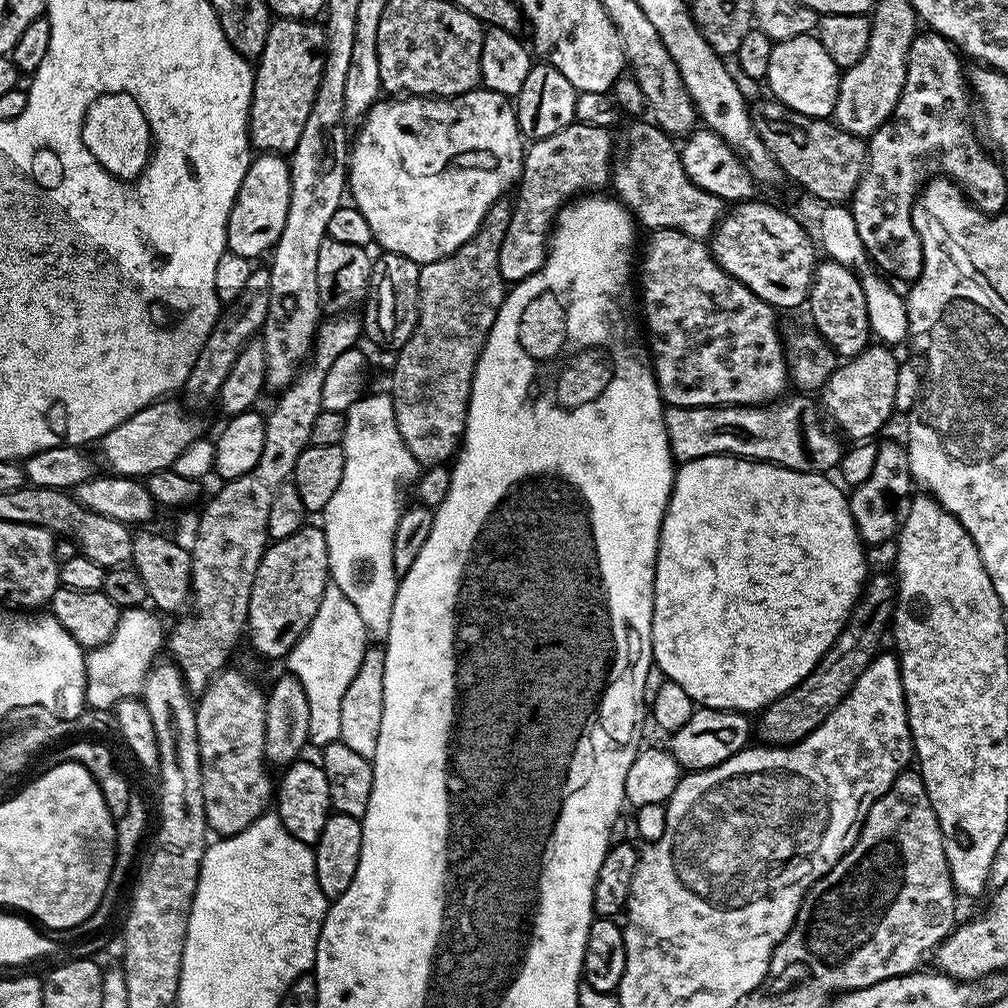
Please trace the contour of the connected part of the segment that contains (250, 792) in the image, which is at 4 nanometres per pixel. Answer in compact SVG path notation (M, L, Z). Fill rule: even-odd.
M225 670L219 672L212 681L206 686L206 690L199 693L198 703L195 705L197 718L197 734L198 746L200 747L200 762L201 762L201 782L202 782L202 798L205 800L205 818L208 819L208 827L217 837L233 836L242 830L246 830L246 826L250 826L250 822L255 820L269 811L270 805L274 800L274 780L268 777L270 771L269 765L264 759L264 735L266 734L266 692L262 687L259 688L254 681L248 676L243 676L240 672L231 672Z

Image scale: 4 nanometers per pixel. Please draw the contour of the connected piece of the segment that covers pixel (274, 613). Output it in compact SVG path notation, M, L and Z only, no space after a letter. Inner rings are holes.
M323 527L299 528L290 538L273 540L258 562L258 574L250 590L246 640L260 656L268 660L283 661L300 641L310 626L314 614L318 614L318 602L330 583L328 555Z

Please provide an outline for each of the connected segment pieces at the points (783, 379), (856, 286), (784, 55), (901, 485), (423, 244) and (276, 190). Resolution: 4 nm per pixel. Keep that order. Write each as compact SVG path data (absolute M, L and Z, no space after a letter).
M657 228L651 233L648 245L643 245L642 255L638 260L638 304L642 309L642 324L646 329L646 348L650 353L652 372L658 382L660 397L668 406L690 406L691 408L723 408L725 406L763 406L776 401L785 395L790 388L790 373L786 344L780 340L780 332L776 329L777 309L767 304L758 294L754 294L746 286L742 286L712 257L712 249L705 241L696 240L693 236L682 234L678 230Z
M827 258L821 259L816 269L812 271L812 289L808 292L807 308L812 315L811 327L824 339L825 344L836 353L837 357L851 358L857 356L863 348L869 347L870 329L866 314L866 294L860 285L859 275L853 269Z
M814 34L777 40L770 50L770 66L766 88L781 104L798 110L798 114L812 116L816 120L831 117L836 111L836 99L840 89L842 69L826 54L822 42Z
M888 440L881 448L877 447L875 449L875 454L874 466L870 470L870 478L866 478L866 482L855 485L848 496L848 505L850 506L850 514L854 518L854 526L858 530L860 539L868 546L884 544L888 539L889 543L899 533L900 523L904 521L904 513L908 511L909 497L914 492L914 481L912 471L910 470L908 450L901 441L899 444L896 440Z
M477 86L471 92L463 92L457 96L405 95L403 98L381 98L365 114L359 128L360 133L357 134L356 141L354 139L351 141L347 155L347 195L350 198L352 195L351 203L360 211L362 218L366 218L366 223L370 225L372 231L373 241L377 245L380 243L379 247L383 251L402 254L419 265L446 258L454 254L454 250L462 247L480 229L480 223L486 218L490 206L494 206L496 200L505 199L513 191L524 165L526 141L520 135L513 101L483 86Z
M265 152L253 159L246 170L246 178L242 178L242 186L238 186L238 194L234 198L234 206L230 210L226 238L226 248L229 253L241 256L244 260L252 260L255 256L267 257L282 237L283 227L286 226L287 210L290 209L291 170L289 161L283 155L275 152Z

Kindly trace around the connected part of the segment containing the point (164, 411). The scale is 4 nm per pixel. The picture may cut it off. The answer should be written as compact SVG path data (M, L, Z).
M161 398L154 404L147 404L138 414L126 418L126 422L118 422L114 430L110 430L98 441L99 459L113 476L131 476L145 478L158 471L171 469L172 463L194 441L201 439L200 424L192 416L184 413L185 405L179 399Z

